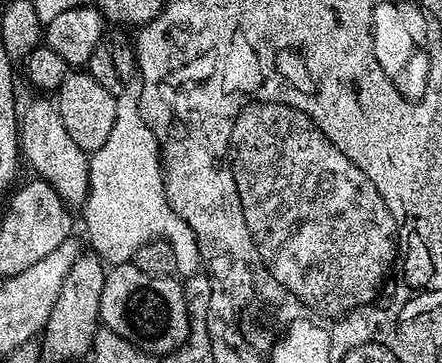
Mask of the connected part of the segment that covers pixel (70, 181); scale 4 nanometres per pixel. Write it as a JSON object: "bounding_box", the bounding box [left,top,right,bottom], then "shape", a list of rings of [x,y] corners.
{"bounding_box":[18,97,90,206],"shape":[[[47,97],[37,98],[41,99],[31,102],[19,117],[18,146],[22,156],[33,167],[33,173],[47,180],[68,206],[82,206],[88,195],[90,181],[88,152],[81,150],[68,136],[56,102]]]}

